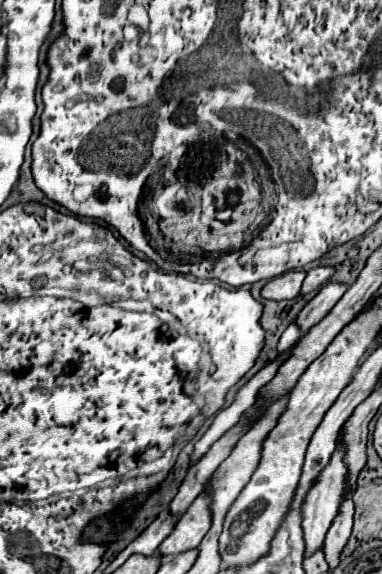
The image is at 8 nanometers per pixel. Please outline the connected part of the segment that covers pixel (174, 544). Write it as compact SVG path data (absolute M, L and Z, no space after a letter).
M207 482L205 490L193 500L193 504L175 524L173 532L161 544L159 548L161 556L175 556L193 546L199 546L201 538L209 532L209 522L211 522L209 502L211 502L211 494L209 494L209 482Z

